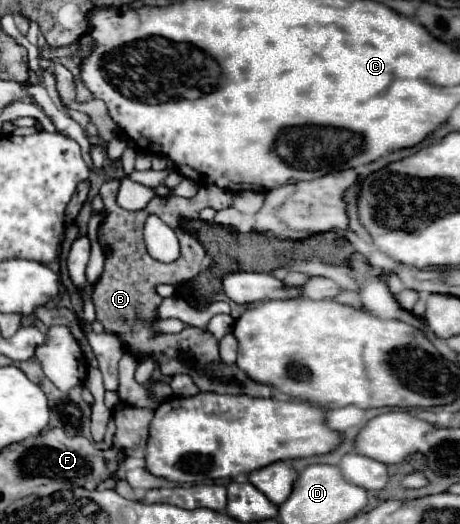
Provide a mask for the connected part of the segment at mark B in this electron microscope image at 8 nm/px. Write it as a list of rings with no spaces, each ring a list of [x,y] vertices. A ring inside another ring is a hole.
[[[120,179],[104,181],[104,185],[100,187],[100,195],[104,199],[104,207],[108,211],[108,217],[98,227],[98,241],[100,241],[102,249],[110,247],[112,253],[106,255],[104,273],[96,281],[94,293],[92,293],[98,321],[104,325],[106,331],[118,333],[124,339],[126,347],[132,353],[136,353],[140,359],[154,357],[160,363],[162,373],[166,373],[166,375],[172,375],[172,359],[182,359],[182,373],[190,373],[202,391],[276,399],[280,393],[274,387],[256,383],[250,377],[246,377],[238,369],[238,365],[224,365],[220,361],[218,341],[212,337],[212,333],[208,333],[208,331],[202,333],[196,327],[188,327],[178,335],[152,333],[152,323],[156,321],[158,303],[162,301],[156,295],[154,285],[158,285],[158,283],[168,283],[168,285],[174,283],[176,285],[180,281],[186,281],[188,275],[198,275],[202,269],[206,269],[210,265],[210,257],[194,235],[188,235],[182,229],[176,229],[178,239],[180,239],[180,247],[182,247],[180,257],[172,263],[160,263],[160,261],[152,259],[146,253],[146,245],[142,239],[144,221],[150,215],[150,211],[148,209],[140,209],[140,211],[120,209],[120,205],[116,203],[118,187],[120,187]],[[190,361],[192,361],[192,367],[190,367]]]

